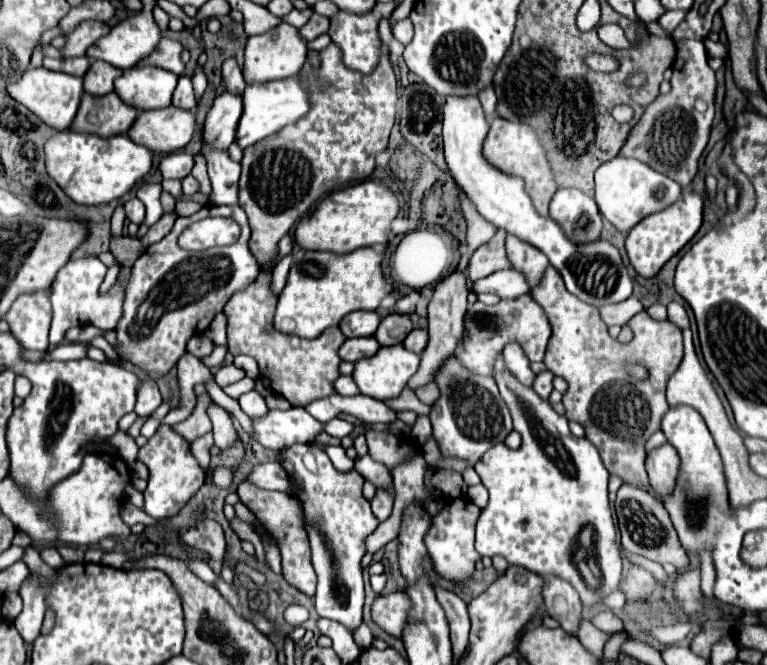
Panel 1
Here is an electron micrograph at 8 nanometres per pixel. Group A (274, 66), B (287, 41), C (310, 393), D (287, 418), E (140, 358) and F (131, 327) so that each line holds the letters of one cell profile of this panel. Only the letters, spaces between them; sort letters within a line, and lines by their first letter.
A B
C
D
E F

